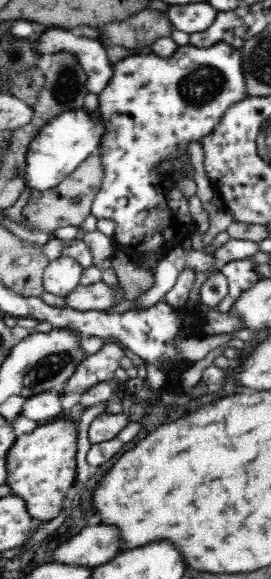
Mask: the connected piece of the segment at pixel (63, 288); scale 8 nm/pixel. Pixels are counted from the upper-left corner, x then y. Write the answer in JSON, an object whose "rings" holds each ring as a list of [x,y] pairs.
{"rings":[[[60,256],[49,262],[43,272],[43,292],[66,297],[79,286],[83,267],[69,256]]]}

